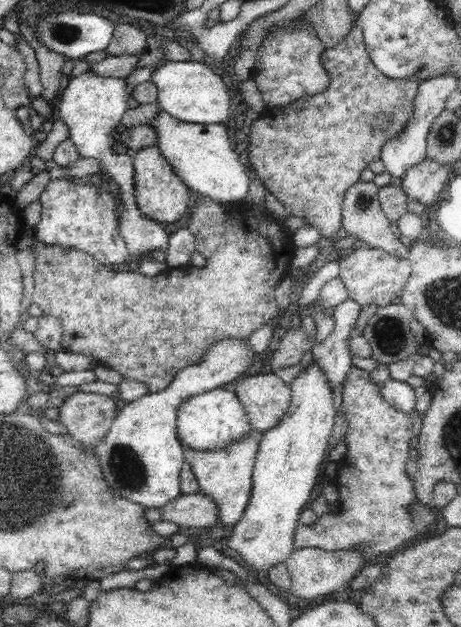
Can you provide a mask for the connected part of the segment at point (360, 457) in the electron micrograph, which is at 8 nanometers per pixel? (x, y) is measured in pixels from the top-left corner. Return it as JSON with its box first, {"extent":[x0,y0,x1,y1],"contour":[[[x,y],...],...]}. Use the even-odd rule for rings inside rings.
{"extent":[294,367,437,560],"contour":[[[350,367],[350,371],[348,371],[348,375],[343,379],[343,391],[342,391],[342,404],[341,411],[343,411],[343,416],[345,417],[346,422],[348,422],[348,429],[346,429],[346,435],[344,437],[344,444],[346,444],[346,455],[344,459],[338,464],[338,475],[336,482],[334,485],[338,489],[339,492],[339,509],[340,512],[337,515],[322,515],[322,517],[318,517],[316,519],[316,523],[312,523],[312,525],[304,525],[298,523],[296,525],[296,531],[294,531],[294,549],[302,549],[302,548],[318,548],[324,551],[336,551],[336,550],[351,550],[352,548],[358,548],[360,552],[362,552],[362,556],[364,556],[364,560],[370,559],[371,557],[376,557],[380,555],[380,553],[391,552],[394,549],[398,549],[402,543],[410,543],[410,539],[416,535],[424,535],[423,533],[428,533],[428,535],[433,535],[433,531],[430,530],[432,525],[437,524],[437,509],[432,507],[431,505],[422,505],[414,495],[413,490],[413,478],[408,476],[406,473],[406,463],[408,463],[408,451],[410,451],[410,440],[413,437],[413,427],[411,421],[411,414],[402,413],[397,409],[394,409],[382,395],[380,391],[380,386],[376,382],[372,382],[370,380],[370,372],[363,371],[358,367]]]}

